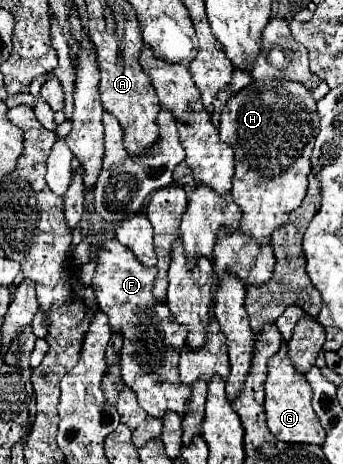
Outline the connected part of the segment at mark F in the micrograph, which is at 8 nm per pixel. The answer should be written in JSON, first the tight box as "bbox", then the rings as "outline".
{"bbox":[92,237,190,419],"outline":[[[116,237],[104,241],[96,251],[96,273],[92,279],[92,289],[100,311],[108,315],[110,329],[120,333],[124,339],[120,351],[120,373],[126,385],[138,395],[140,407],[162,419],[166,411],[184,413],[186,401],[190,399],[190,387],[180,381],[178,375],[178,357],[186,343],[186,325],[170,321],[172,313],[166,303],[158,301],[152,295],[156,279],[154,267],[144,267],[136,255],[118,243]]]}

